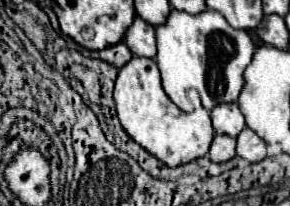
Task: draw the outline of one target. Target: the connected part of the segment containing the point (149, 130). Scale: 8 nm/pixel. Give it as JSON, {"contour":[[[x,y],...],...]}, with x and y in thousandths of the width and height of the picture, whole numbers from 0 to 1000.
{"contour":[[[459,272],[424,330],[410,330],[390,466],[417,612],[466,689],[479,689],[528,757],[541,757],[562,796],[603,816],[631,786],[659,786],[714,748],[721,699],[741,660],[721,544],[700,515],[679,515],[659,553],[617,534],[569,456],[528,282]]]}

